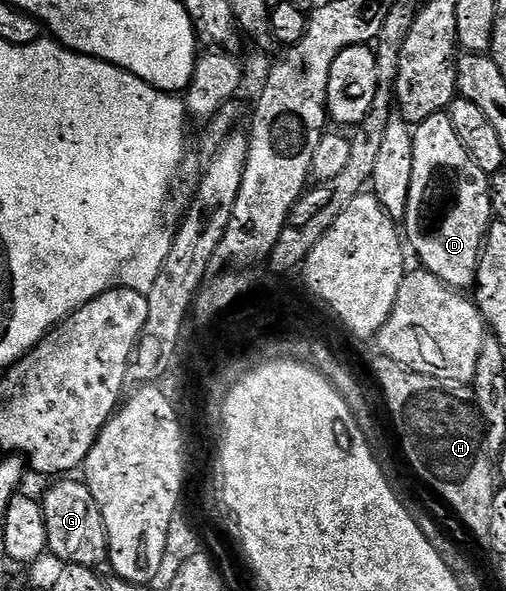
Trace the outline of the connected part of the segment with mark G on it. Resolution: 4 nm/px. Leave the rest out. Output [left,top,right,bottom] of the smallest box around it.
[40,477,109,568]

